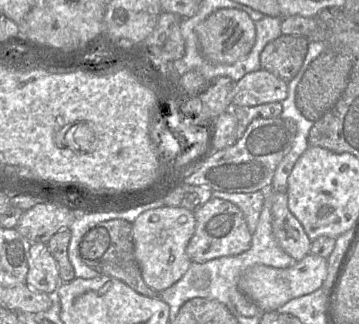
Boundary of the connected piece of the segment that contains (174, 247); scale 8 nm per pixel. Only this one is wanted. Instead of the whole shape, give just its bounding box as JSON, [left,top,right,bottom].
[132,207,195,292]

